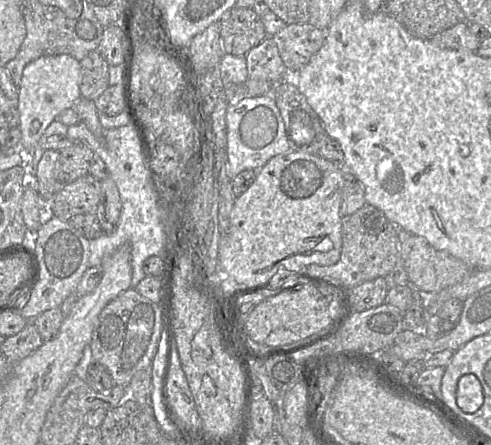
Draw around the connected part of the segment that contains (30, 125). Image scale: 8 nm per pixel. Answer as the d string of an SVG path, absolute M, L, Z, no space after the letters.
M68 54L41 56L30 62L23 70L17 101L22 138L15 151L19 152L23 159L21 165L24 169L23 192L25 188L34 188L38 191L38 180L32 167L34 150L46 128L62 111L73 108L81 98L80 77L80 61Z

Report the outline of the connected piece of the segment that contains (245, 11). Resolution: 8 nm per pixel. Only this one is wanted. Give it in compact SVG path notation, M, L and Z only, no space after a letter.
M229 8L220 18L219 28L224 52L234 56L245 56L267 37L261 18L252 8Z

